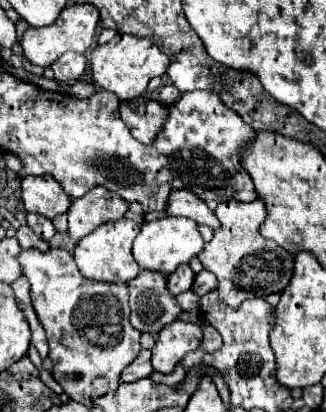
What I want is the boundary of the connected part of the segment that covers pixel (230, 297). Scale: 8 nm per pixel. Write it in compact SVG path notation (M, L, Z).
M228 200L218 204L214 214L222 226L214 230L214 238L204 246L198 258L206 270L216 274L218 294L222 302L230 308L238 308L248 298L266 298L270 294L280 294L292 278L294 256L272 240L266 240L262 234L258 234L258 228L266 218L266 206L262 204L262 200Z

